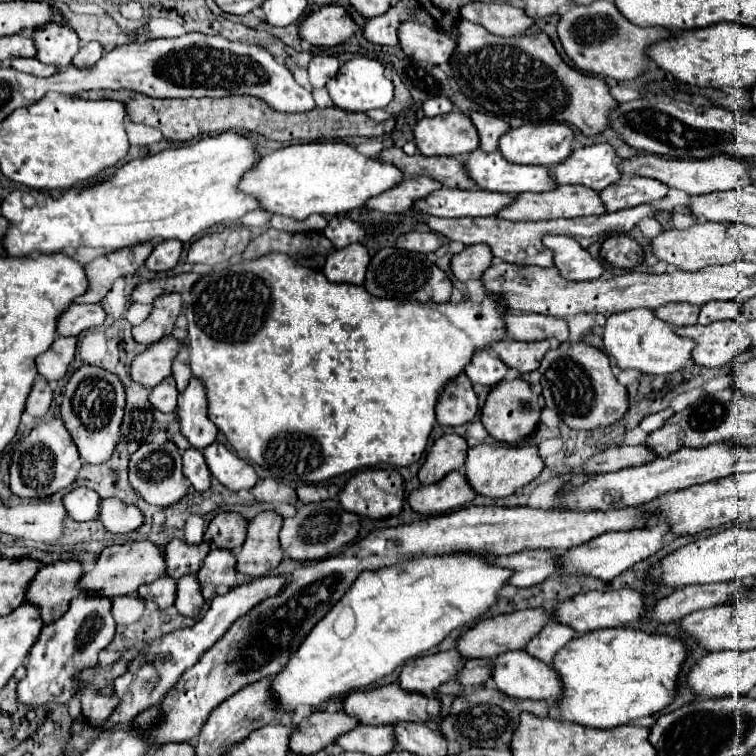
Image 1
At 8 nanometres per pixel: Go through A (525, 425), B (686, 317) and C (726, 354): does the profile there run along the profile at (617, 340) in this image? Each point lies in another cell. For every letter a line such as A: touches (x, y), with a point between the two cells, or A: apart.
A: apart
B: touches (662, 320)
C: touches (688, 338)

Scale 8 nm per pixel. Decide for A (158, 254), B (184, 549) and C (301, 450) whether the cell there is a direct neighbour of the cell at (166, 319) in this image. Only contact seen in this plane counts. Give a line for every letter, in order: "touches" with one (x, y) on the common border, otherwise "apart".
A: apart
B: apart
C: touches (182, 303)

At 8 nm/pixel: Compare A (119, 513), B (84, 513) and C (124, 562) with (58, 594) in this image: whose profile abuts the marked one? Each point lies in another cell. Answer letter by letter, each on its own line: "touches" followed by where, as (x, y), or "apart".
A: apart
B: apart
C: touches (79, 584)

